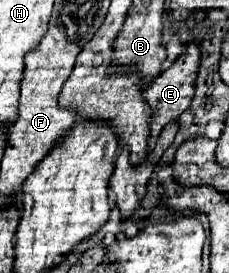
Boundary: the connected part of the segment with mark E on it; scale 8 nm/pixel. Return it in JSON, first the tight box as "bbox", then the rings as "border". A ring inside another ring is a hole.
{"bbox":[145,44,201,152],"border":[[[187,44],[185,46],[187,52],[183,56],[179,56],[169,70],[161,72],[145,90],[145,102],[149,104],[151,108],[151,120],[149,120],[149,128],[151,128],[151,136],[149,136],[149,146],[147,146],[147,152],[153,150],[161,130],[175,122],[189,106],[191,106],[191,100],[193,100],[193,94],[195,94],[195,78],[197,78],[197,72],[199,72],[199,64],[201,64],[201,52],[199,52],[199,46],[197,44]]]}

